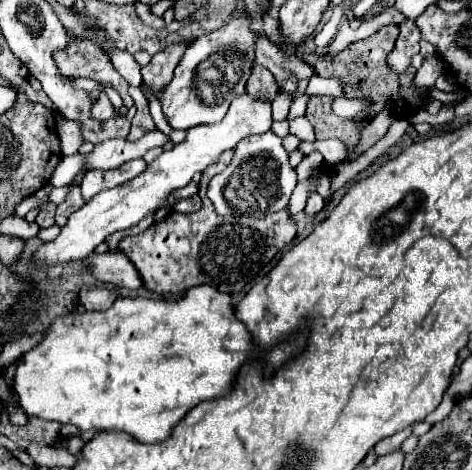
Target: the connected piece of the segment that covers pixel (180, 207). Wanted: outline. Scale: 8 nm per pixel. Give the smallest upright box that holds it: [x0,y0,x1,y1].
[173,194,201,212]

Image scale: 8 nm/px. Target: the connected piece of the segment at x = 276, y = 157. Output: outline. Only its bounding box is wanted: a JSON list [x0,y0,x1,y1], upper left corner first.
[207,130,297,218]

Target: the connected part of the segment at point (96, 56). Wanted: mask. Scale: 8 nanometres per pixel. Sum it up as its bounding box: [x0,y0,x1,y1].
[57,38,121,84]

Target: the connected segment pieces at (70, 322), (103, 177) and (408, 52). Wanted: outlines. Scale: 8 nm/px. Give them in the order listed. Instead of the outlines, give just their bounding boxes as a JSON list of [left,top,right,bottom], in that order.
[[13,286,255,442],[81,158,147,200],[389,20,421,72]]

